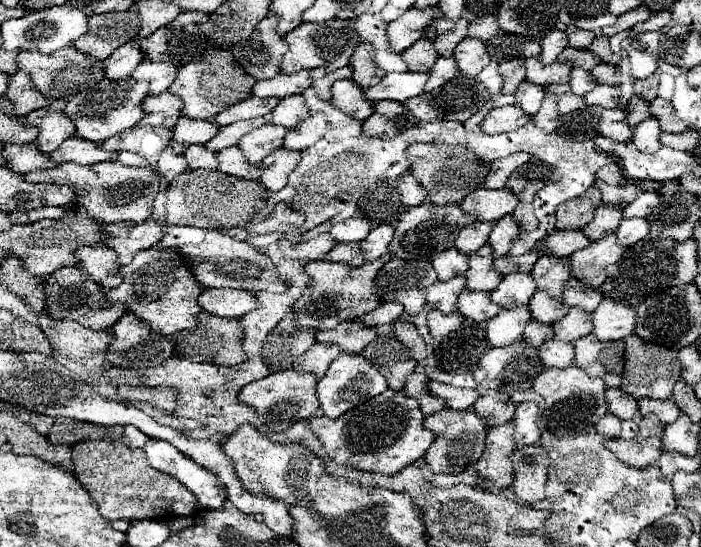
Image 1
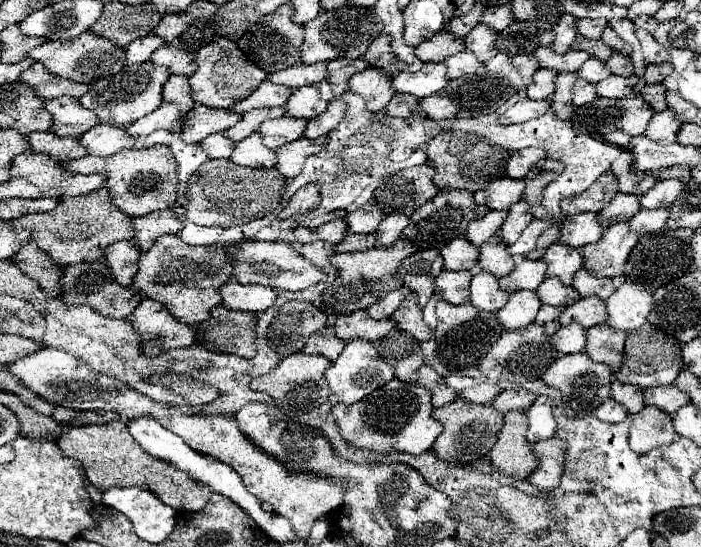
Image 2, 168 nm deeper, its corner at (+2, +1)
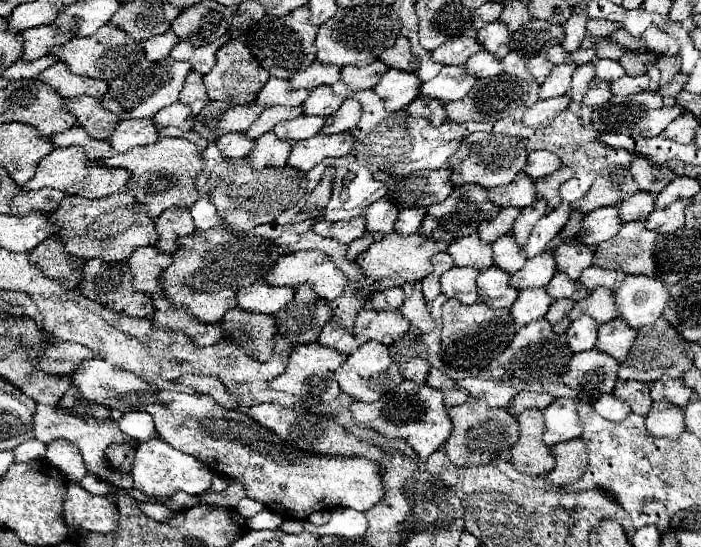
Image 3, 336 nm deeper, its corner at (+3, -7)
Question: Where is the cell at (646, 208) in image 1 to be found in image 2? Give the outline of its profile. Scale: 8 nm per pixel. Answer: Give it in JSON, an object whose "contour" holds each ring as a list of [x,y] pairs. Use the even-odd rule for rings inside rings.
{"contour":[[[663,179],[663,181],[657,181],[657,185],[653,189],[649,189],[649,193],[641,195],[641,207],[643,209],[669,207],[681,195],[683,189],[685,189],[685,183],[679,181],[679,179]]]}

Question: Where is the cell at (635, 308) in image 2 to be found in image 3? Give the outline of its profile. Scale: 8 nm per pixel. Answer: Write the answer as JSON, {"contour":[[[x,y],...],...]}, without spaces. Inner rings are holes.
{"contour":[[[626,277],[616,291],[616,309],[632,329],[652,325],[668,301],[668,287],[656,277]]]}

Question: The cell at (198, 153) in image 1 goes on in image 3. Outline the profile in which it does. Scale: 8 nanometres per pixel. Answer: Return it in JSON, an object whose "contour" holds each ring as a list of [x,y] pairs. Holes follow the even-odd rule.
{"contour":[[[226,133],[224,137],[220,137],[216,141],[216,147],[220,149],[224,159],[238,159],[238,157],[246,157],[252,149],[254,141],[246,141],[244,133]]]}

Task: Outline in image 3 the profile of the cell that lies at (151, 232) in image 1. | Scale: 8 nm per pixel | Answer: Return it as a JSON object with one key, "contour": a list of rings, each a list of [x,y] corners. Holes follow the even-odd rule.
{"contour":[[[166,209],[156,219],[156,249],[162,253],[172,253],[178,247],[178,237],[190,235],[194,231],[194,223],[190,219],[188,209]]]}

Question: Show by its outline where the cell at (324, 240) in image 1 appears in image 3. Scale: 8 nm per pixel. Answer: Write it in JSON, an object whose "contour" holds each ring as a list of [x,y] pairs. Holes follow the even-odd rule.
{"contour":[[[356,217],[356,219],[340,221],[340,223],[316,223],[312,227],[312,231],[322,237],[332,237],[332,239],[338,239],[340,243],[348,245],[352,239],[364,235],[364,219]]]}

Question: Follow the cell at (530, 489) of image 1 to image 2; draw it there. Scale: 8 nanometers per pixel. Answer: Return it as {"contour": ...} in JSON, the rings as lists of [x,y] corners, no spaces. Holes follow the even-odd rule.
{"contour":[[[551,437],[545,441],[533,443],[531,449],[533,449],[533,453],[537,453],[541,463],[533,471],[533,475],[529,475],[527,481],[533,487],[537,487],[539,491],[557,489],[561,483],[561,475],[563,475],[563,463],[565,463],[565,451],[567,451],[565,441]]]}

